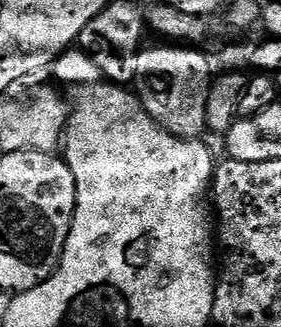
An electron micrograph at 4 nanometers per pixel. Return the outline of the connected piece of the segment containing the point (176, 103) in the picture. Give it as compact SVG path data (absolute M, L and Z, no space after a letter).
M187 45L161 46L165 47L148 46L140 50L133 93L157 126L178 139L198 140L207 130L205 105L209 101L213 72L202 50Z

